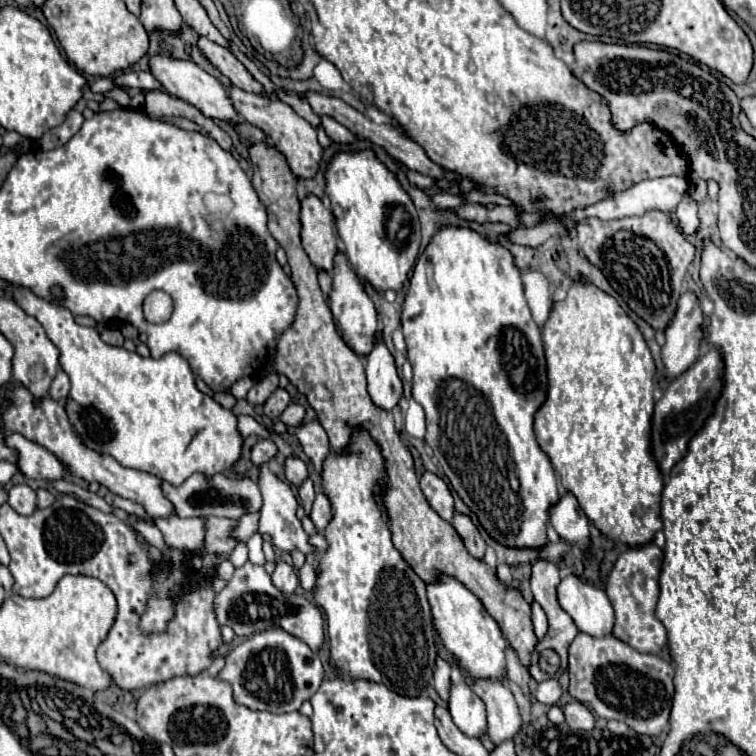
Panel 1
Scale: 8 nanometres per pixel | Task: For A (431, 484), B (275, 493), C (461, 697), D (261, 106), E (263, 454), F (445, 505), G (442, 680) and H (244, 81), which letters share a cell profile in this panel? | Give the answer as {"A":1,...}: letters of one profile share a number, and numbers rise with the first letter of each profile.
{"A":1,"B":2,"C":3,"D":4,"E":5,"F":1,"G":6,"H":7}

